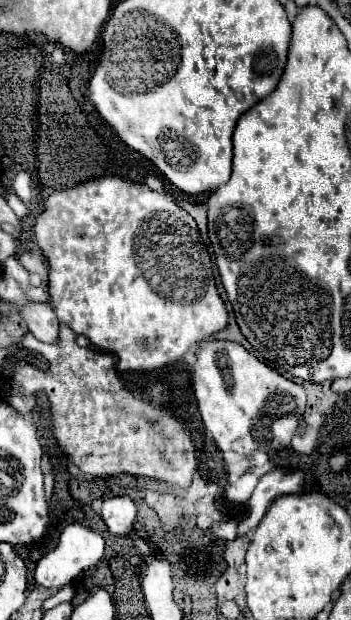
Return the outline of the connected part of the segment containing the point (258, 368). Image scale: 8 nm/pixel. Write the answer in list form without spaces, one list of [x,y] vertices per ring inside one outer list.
[[[203,340],[199,342],[195,356],[197,360],[191,366],[191,376],[193,376],[197,406],[199,406],[205,428],[213,434],[213,440],[221,450],[233,450],[247,456],[253,450],[275,450],[281,446],[289,446],[291,438],[297,434],[297,426],[305,412],[307,396],[303,386],[267,368],[263,362],[259,362],[251,352],[247,352],[237,342]]]

